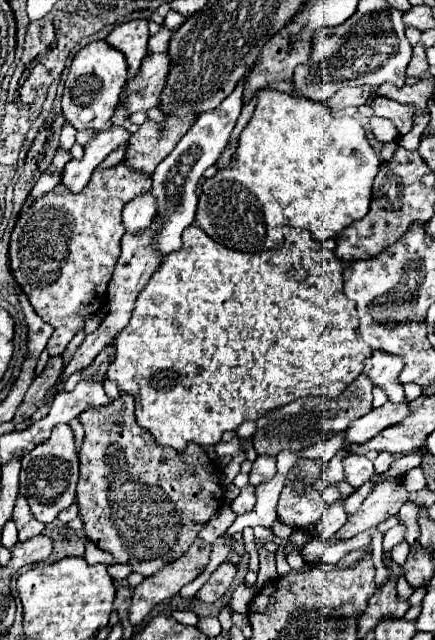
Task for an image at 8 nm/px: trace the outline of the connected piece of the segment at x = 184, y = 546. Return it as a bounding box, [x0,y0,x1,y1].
[76,394,224,576]

